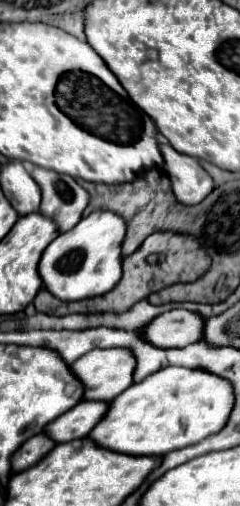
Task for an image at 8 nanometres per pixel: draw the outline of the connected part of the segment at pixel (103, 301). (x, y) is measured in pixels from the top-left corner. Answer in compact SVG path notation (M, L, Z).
M154 232L150 234L144 244L130 256L122 260L122 278L120 282L102 296L80 300L80 302L64 302L52 296L48 290L40 290L34 298L34 306L38 312L46 312L52 316L64 316L72 312L88 314L88 312L120 312L128 310L128 306L148 298L152 292L158 292L166 286L172 286L176 282L192 282L198 276L202 276L210 266L208 254L202 250L202 246L188 234L176 234L176 232Z

